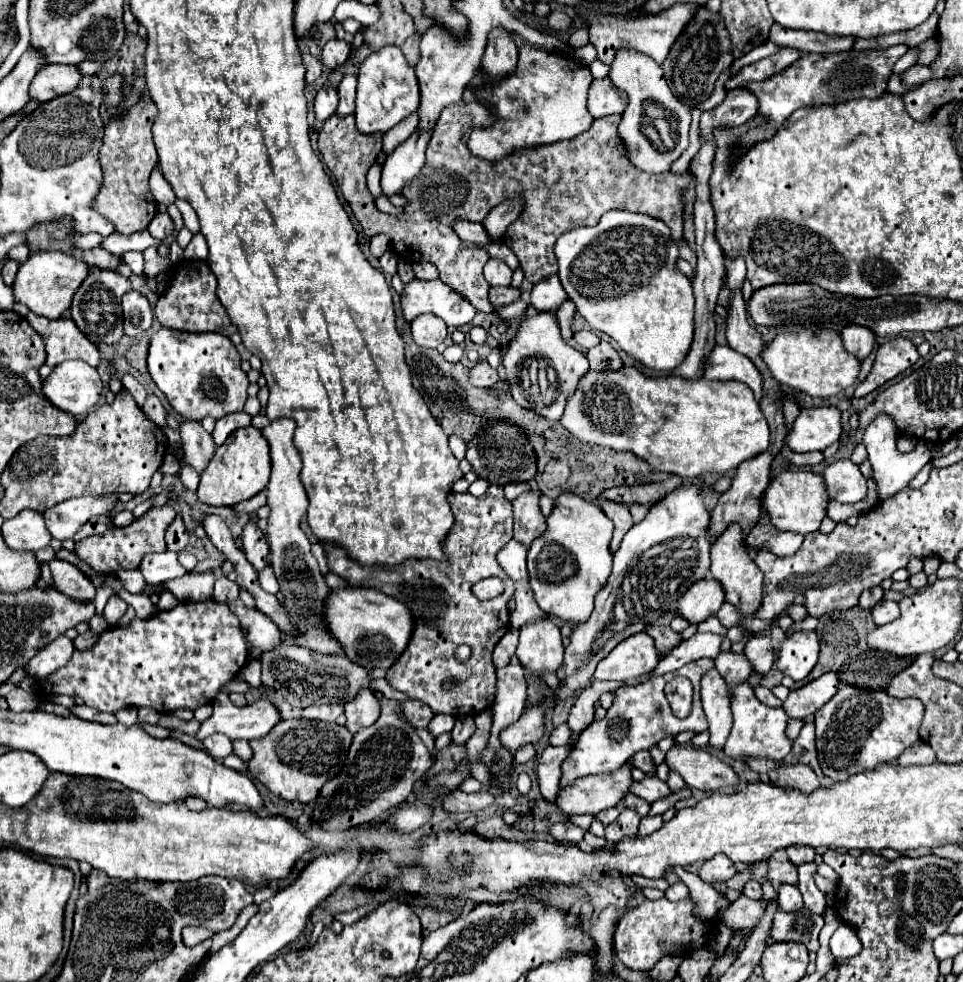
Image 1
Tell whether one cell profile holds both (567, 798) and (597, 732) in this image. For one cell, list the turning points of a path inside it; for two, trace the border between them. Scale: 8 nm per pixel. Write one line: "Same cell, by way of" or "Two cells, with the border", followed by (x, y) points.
Two cells, with the border (561, 788), (566, 788), (566, 785), (573, 784), (580, 777), (598, 773), (613, 773), (622, 768), (622, 765), (631, 762)

